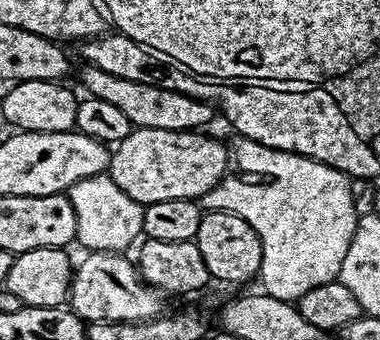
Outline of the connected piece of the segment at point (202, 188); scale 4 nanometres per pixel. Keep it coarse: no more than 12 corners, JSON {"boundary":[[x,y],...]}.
{"boundary":[[134,128],[107,175],[139,204],[197,201],[231,153],[205,131]]}

